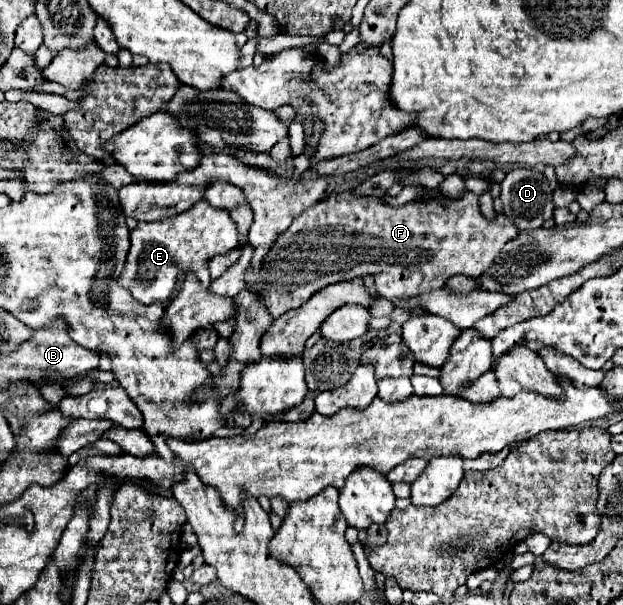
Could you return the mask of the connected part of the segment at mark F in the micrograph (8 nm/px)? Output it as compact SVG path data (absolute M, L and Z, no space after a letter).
M350 192L332 194L320 200L316 206L304 210L304 214L300 214L292 226L280 234L280 238L276 238L264 256L264 266L260 266L260 270L248 268L244 282L250 290L262 296L270 318L278 318L288 310L300 308L312 294L334 282L370 276L376 284L378 296L396 304L432 290L440 290L444 288L446 280L456 274L476 278L488 270L502 246L518 236L518 228L504 214L498 214L494 220L486 220L478 208L478 196L472 192L460 200L452 200L452 204L456 208L454 212L450 212L446 206L442 208L438 198L426 202L408 202L400 208L394 208L380 202L376 196L358 198Z

